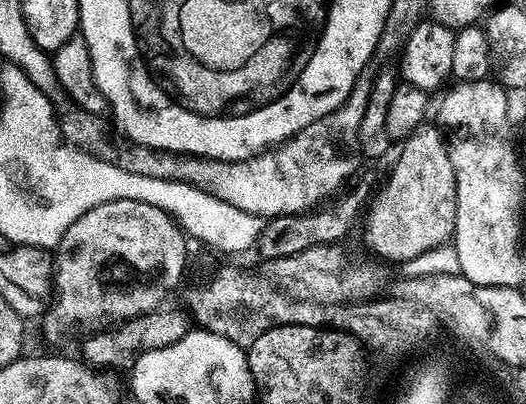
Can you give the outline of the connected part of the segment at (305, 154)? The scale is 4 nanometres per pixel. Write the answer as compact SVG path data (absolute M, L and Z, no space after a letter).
M370 67L362 70L348 99L344 99L336 111L316 119L316 123L308 123L308 127L281 145L256 153L243 161L175 155L129 139L118 139L112 160L129 173L149 175L152 179L183 181L200 191L208 191L208 195L216 195L216 199L224 199L224 203L232 203L232 207L240 207L240 211L255 213L263 219L293 213L302 215L317 210L323 203L329 202L329 197L357 171L358 164L363 164L364 158L358 152L358 124L360 119L364 119L364 107L368 107L368 95L376 80L372 70Z

